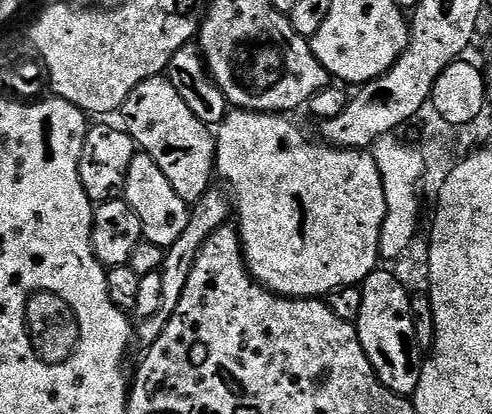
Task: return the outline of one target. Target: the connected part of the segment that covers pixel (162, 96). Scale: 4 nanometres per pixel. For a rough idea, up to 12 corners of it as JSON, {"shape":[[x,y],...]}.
{"shape":[[166,75],[137,85],[122,123],[183,200],[216,175],[215,136]]}

